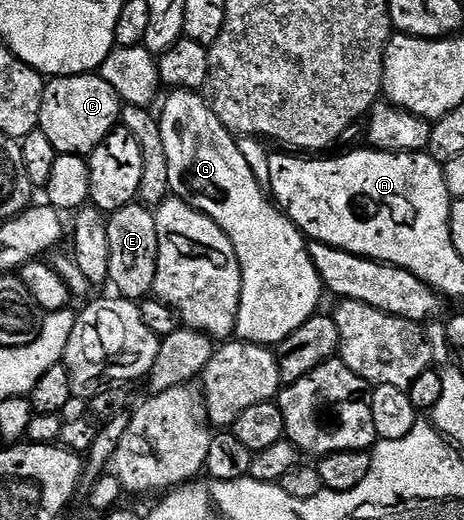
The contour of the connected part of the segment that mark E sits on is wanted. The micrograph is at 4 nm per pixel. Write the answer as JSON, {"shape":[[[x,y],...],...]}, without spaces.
{"shape":[[[132,204],[114,211],[106,223],[109,246],[110,285],[115,285],[127,300],[143,298],[155,288],[159,271],[159,237],[154,213],[146,205]]]}

